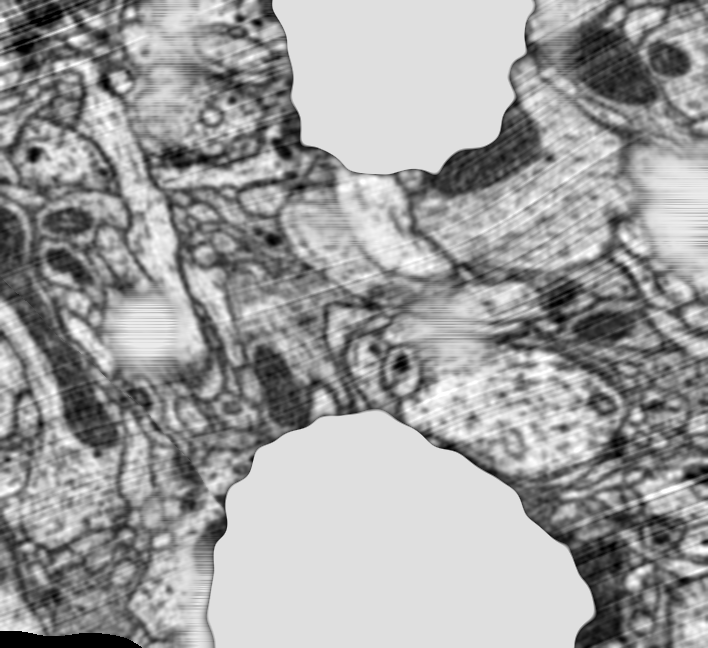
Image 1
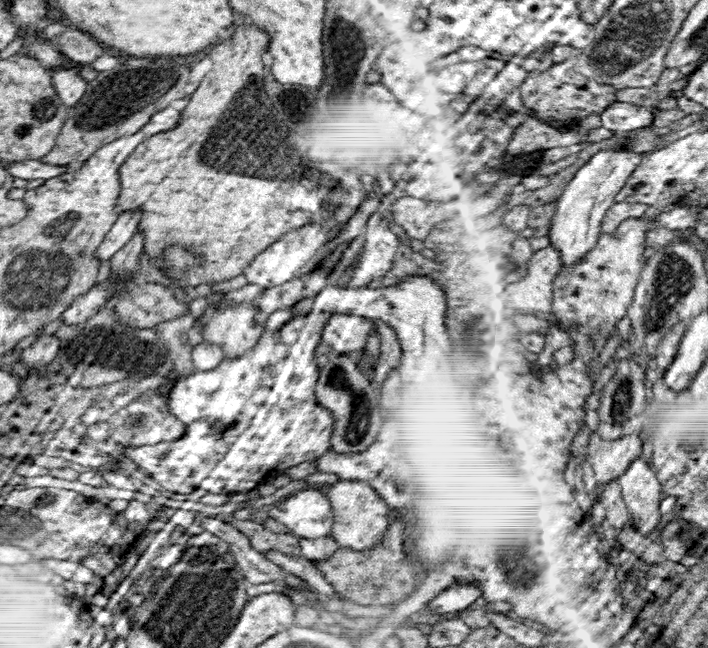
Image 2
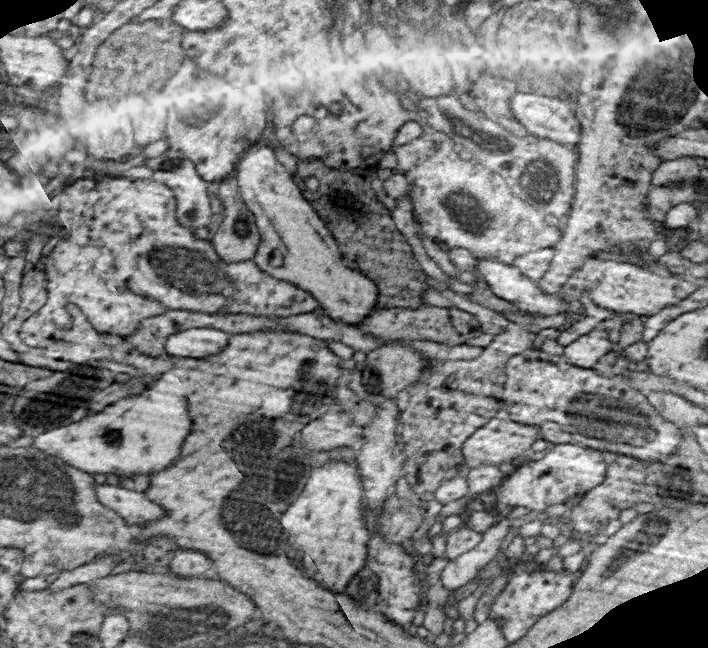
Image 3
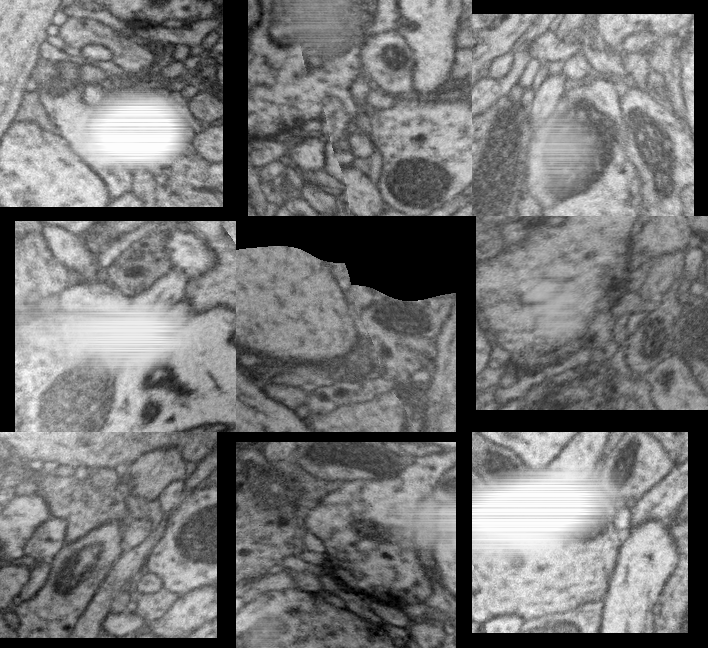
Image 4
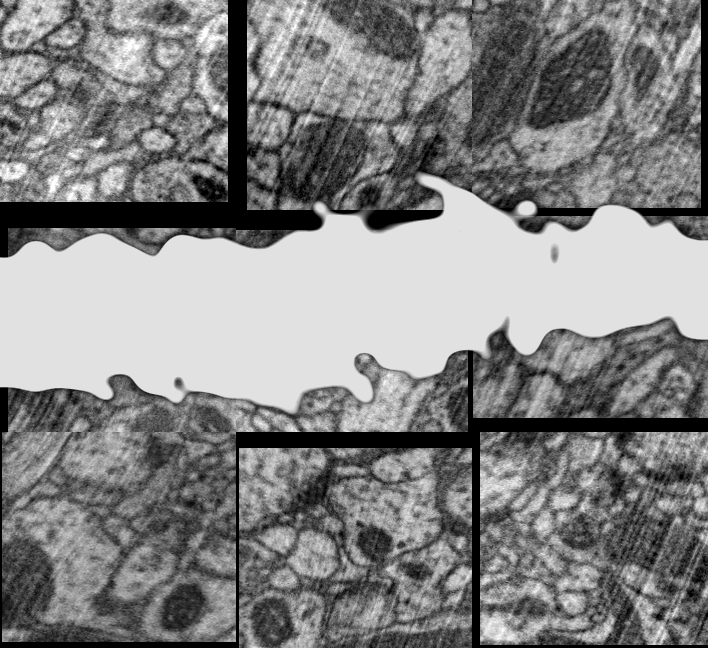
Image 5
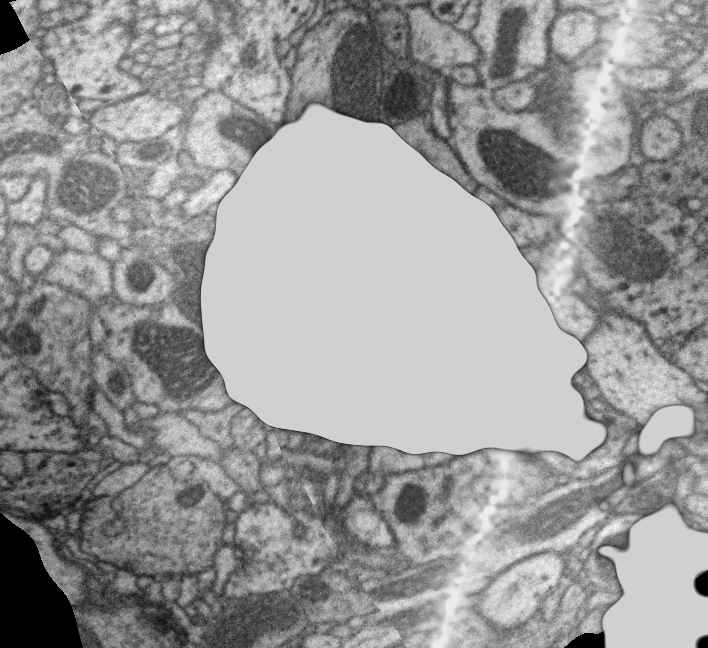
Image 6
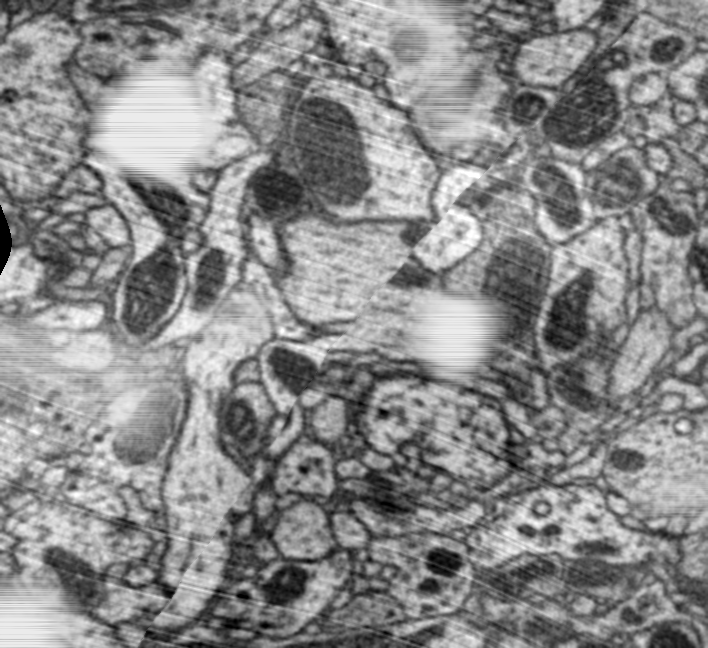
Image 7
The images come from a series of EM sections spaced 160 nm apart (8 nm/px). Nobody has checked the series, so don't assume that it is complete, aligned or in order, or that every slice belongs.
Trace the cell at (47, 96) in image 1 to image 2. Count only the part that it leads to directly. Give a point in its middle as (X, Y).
(696, 455)

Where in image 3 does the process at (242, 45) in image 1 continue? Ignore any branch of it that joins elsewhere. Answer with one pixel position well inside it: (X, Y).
(499, 440)

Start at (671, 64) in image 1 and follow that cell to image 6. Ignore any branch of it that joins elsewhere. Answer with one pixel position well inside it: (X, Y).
(605, 0)

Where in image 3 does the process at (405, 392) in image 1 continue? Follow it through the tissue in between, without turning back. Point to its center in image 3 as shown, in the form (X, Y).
(173, 168)

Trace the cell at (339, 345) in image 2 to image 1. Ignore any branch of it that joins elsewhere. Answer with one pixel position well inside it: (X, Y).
(407, 329)

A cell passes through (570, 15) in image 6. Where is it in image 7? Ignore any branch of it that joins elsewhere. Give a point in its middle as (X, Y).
(107, 222)

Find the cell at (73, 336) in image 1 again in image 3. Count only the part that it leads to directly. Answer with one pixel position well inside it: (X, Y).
(554, 120)

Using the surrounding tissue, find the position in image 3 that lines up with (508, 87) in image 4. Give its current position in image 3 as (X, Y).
(470, 312)

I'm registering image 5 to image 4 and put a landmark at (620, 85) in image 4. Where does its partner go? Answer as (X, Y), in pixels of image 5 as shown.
(636, 33)

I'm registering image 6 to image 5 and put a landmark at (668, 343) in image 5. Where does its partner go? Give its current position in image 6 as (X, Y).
(442, 37)

